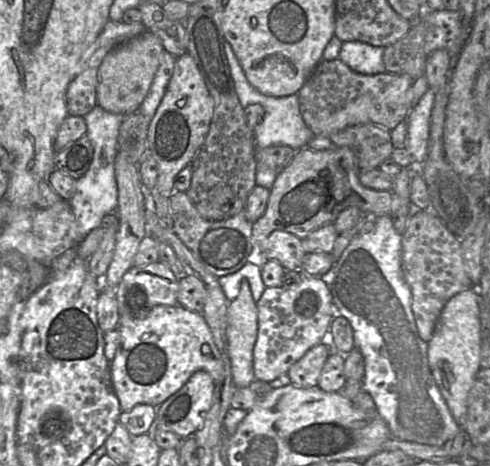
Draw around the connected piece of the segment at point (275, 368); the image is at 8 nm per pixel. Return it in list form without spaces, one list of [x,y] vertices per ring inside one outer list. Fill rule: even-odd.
[[[301,270],[286,271],[279,286],[266,288],[258,308],[258,337],[253,351],[257,380],[271,382],[288,372],[308,350],[328,338],[335,310],[325,279],[308,276]]]

